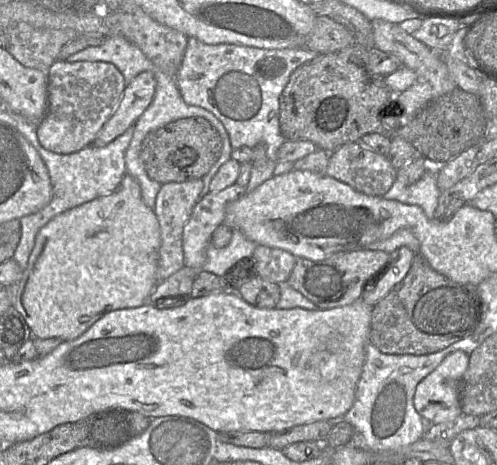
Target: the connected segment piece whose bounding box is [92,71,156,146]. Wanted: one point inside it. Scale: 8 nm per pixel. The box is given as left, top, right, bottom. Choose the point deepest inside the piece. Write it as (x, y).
(138, 94)

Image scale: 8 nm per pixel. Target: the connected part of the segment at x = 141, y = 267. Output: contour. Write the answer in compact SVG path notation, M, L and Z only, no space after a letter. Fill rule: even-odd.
M126 173L118 189L111 194L71 208L55 216L40 229L29 256L27 267L18 282L18 289L14 298L14 308L22 315L33 336L40 339L60 338L62 341L75 340L105 314L114 310L140 307L148 301L150 295L157 287L155 274L160 246L161 232L158 219L154 211L143 202L139 183L131 175Z

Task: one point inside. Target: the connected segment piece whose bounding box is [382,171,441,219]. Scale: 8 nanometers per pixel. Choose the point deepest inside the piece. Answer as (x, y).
(424, 193)

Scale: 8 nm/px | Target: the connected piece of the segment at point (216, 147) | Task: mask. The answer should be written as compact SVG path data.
M203 117L181 118L150 132L143 140L141 159L150 179L166 184L203 178L219 159L223 140L218 130Z

